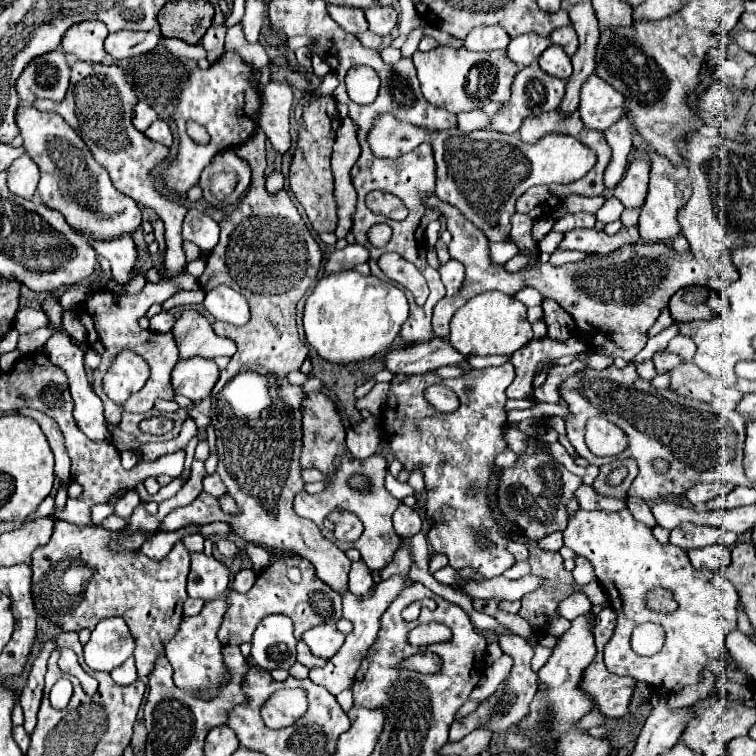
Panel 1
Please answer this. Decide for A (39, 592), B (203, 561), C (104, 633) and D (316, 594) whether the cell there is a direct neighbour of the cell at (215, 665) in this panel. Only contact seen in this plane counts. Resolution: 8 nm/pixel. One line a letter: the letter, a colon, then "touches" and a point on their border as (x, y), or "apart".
A: touches (174, 635)
B: touches (215, 598)
C: apart
D: touches (221, 620)

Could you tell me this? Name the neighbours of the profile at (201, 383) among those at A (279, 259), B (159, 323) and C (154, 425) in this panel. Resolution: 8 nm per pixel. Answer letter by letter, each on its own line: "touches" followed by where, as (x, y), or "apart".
A: touches (215, 383)
B: apart
C: apart

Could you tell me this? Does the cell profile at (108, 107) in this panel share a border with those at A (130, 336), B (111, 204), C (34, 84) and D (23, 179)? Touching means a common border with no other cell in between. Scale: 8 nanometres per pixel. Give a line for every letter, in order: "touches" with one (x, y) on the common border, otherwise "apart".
A: touches (174, 277)
B: touches (89, 151)
C: touches (65, 92)
D: apart

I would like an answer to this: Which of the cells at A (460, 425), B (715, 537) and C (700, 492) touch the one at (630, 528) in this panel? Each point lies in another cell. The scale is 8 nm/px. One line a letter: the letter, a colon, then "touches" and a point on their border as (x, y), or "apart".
A: apart
B: touches (678, 546)
C: apart

